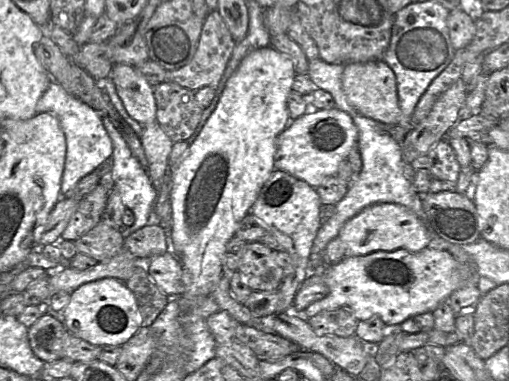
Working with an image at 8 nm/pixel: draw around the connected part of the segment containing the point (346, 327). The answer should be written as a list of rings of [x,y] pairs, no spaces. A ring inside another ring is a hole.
[[[348,306],[319,312],[310,318],[308,324],[318,336],[354,336],[358,320]]]

